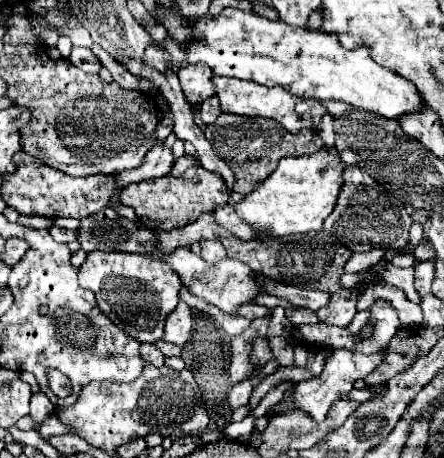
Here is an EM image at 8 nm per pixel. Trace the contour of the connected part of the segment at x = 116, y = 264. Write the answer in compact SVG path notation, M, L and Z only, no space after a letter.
M92 251L78 269L80 285L96 293L98 307L114 325L122 327L140 343L154 343L162 339L164 319L178 305L180 277L154 255L136 255L122 251Z

